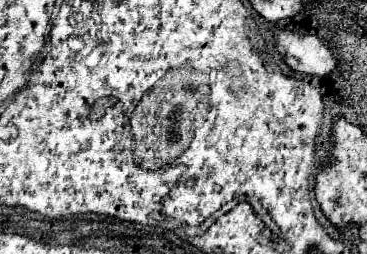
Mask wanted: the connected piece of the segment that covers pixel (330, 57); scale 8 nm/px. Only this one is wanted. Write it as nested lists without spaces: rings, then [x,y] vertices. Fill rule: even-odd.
[[[276,30],[274,36],[278,42],[278,52],[296,72],[326,78],[340,66],[334,50],[318,36],[302,36],[288,30]]]

